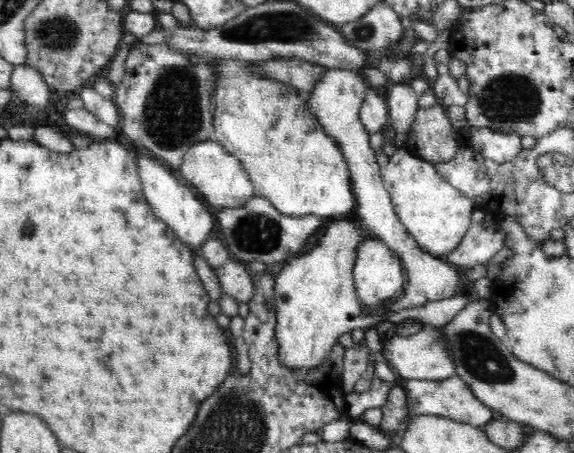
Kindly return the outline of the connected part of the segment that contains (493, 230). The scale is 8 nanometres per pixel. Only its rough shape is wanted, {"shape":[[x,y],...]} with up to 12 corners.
{"shape":[[497,220],[474,222],[458,248],[440,258],[468,271],[505,245]]}

